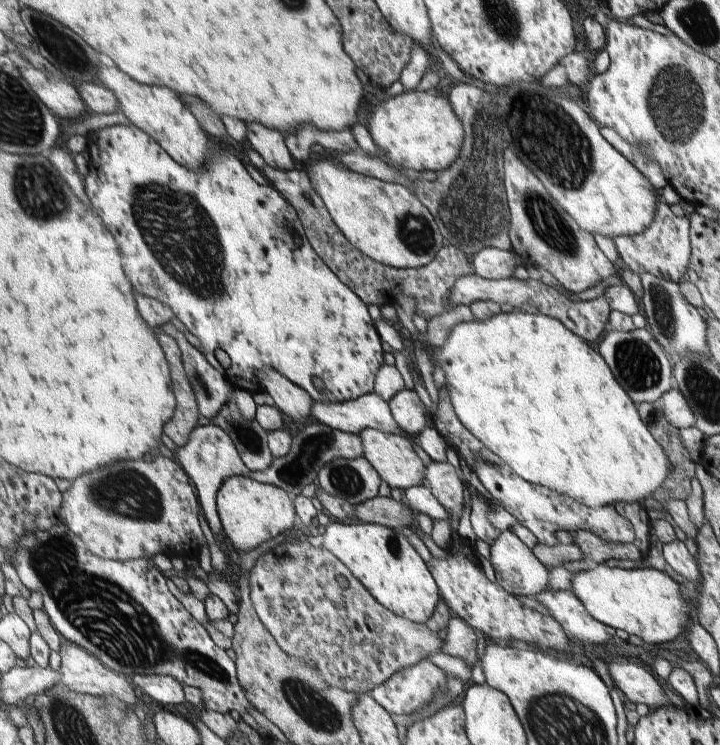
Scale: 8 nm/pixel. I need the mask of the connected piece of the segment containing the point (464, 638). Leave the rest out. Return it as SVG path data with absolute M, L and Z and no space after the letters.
M453 616L443 635L445 644L442 653L463 658L471 667L478 662L479 657L476 653L478 636L465 619Z

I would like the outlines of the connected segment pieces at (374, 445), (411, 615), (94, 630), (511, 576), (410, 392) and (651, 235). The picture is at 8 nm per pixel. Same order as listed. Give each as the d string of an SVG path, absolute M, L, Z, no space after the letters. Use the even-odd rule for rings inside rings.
M364 429L359 433L363 442L363 456L378 470L386 481L389 493L402 494L406 489L424 485L427 466L416 455L411 440L404 435L395 435L378 429Z
M332 519L320 534L313 534L309 540L315 547L326 549L341 559L366 590L394 614L424 625L436 612L440 594L435 576L430 574L429 566L406 540L402 530L378 523L342 524Z
M60 522L50 530L23 537L17 543L17 552L11 562L25 586L31 592L38 590L42 593L43 609L63 638L91 652L109 669L127 678L132 675L166 675L179 680L183 686L199 688L206 709L221 713L230 713L231 710L237 710L240 714L248 712L251 702L238 680L234 660L230 660L224 649L212 642L203 624L196 622L176 600L152 560L115 561L102 558Z
M505 530L490 547L490 564L494 567L497 583L505 587L511 595L535 596L550 586L550 570L533 551L512 531Z
M414 389L401 390L390 402L390 410L408 435L420 434L426 428L427 407Z
M662 198L657 202L657 213L652 224L642 234L633 237L616 237L613 242L620 258L636 274L650 273L659 279L679 282L687 274L691 257L691 219L675 216L670 205Z

